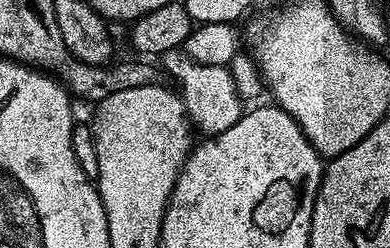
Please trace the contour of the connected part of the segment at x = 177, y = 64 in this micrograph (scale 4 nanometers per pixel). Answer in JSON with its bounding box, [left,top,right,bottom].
[159,47,243,135]

